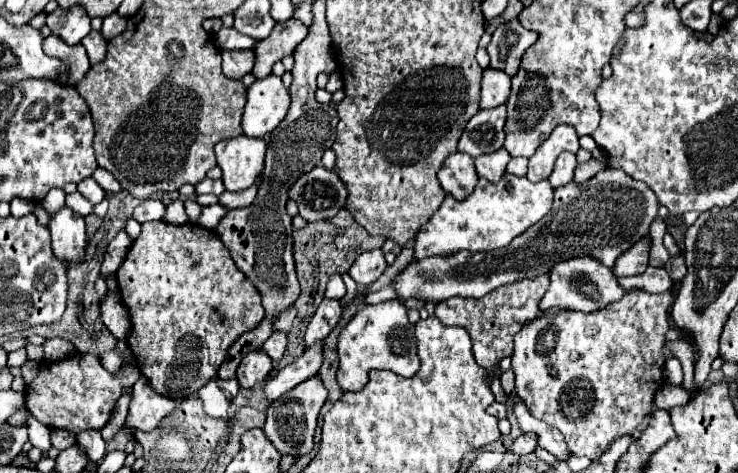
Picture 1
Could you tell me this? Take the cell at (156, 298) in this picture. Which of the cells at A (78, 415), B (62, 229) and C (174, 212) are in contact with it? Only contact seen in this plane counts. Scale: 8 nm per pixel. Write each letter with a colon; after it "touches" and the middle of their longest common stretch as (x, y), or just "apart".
A: touches (137, 368)
B: apart
C: touches (174, 224)

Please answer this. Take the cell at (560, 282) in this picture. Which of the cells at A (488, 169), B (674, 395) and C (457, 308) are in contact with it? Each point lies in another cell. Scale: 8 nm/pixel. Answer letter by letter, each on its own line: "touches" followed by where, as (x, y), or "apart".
A: apart
B: apart
C: touches (545, 293)

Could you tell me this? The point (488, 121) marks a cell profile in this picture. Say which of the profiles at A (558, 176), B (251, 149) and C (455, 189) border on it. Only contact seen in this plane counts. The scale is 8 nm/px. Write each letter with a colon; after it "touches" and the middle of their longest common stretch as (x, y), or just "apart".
A: apart
B: apart
C: touches (467, 154)

